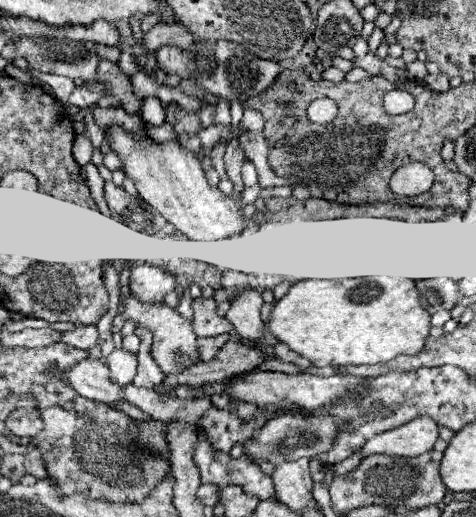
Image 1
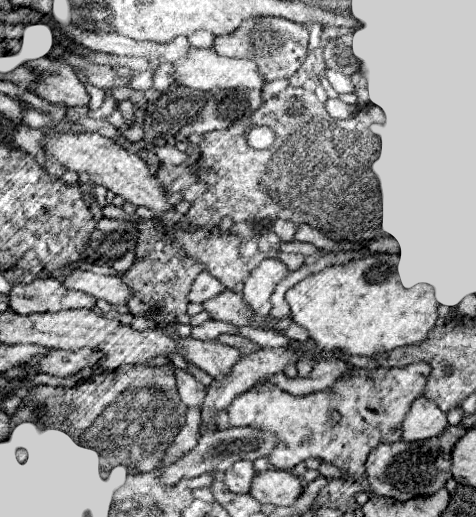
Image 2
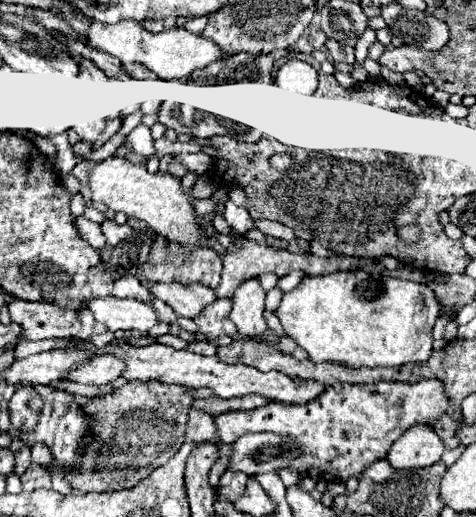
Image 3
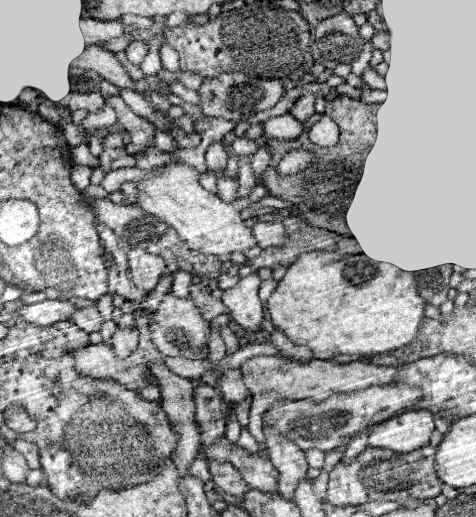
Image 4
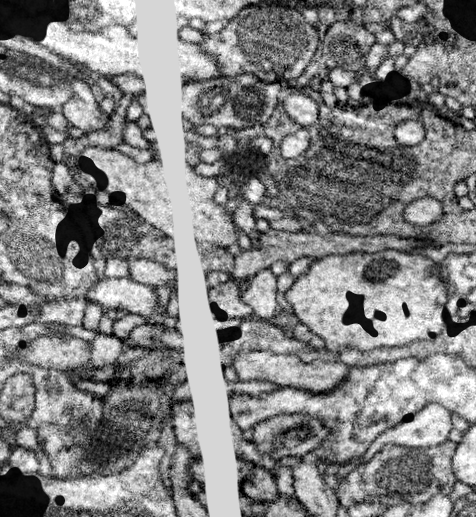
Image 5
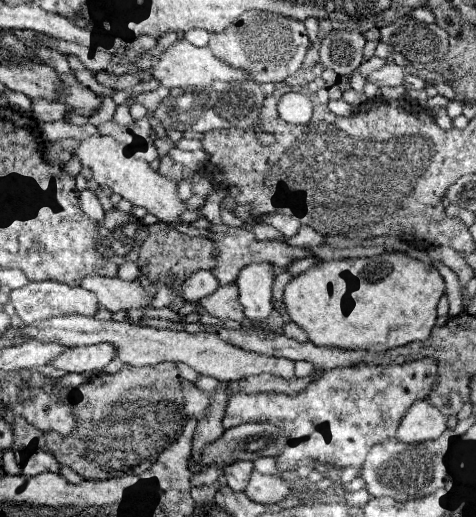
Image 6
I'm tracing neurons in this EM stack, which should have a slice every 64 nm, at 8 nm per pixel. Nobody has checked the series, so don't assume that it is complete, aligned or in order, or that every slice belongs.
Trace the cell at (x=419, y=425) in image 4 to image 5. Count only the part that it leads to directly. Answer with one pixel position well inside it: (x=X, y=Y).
(x=431, y=427)

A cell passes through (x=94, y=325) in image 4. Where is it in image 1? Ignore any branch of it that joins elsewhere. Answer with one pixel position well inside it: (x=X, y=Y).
(x=84, y=337)

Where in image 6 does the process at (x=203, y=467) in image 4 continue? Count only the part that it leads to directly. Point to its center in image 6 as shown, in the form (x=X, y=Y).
(x=239, y=473)

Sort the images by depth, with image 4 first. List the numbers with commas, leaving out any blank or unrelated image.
4, 1, 5, 3, 6, 2

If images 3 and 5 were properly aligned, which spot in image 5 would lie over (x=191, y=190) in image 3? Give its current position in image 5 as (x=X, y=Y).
(x=199, y=186)

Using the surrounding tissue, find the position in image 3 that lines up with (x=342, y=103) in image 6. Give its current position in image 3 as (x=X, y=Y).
(x=345, y=77)

